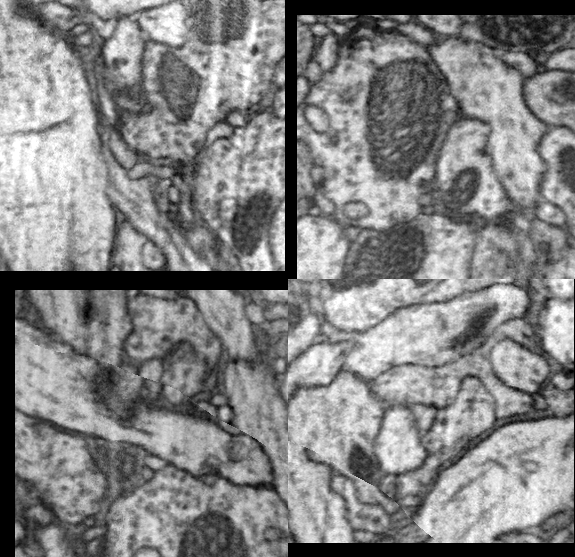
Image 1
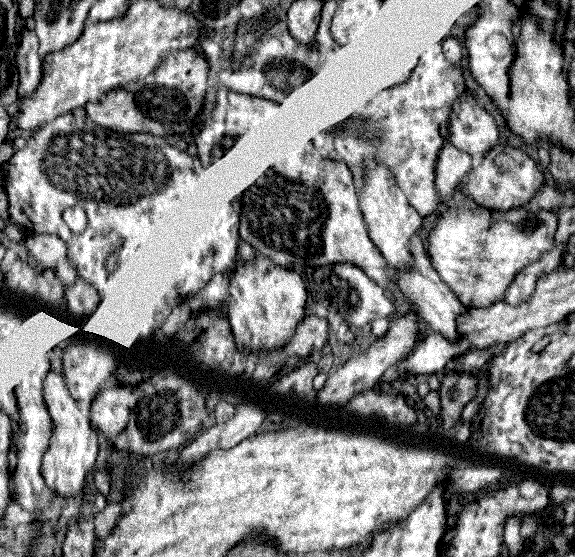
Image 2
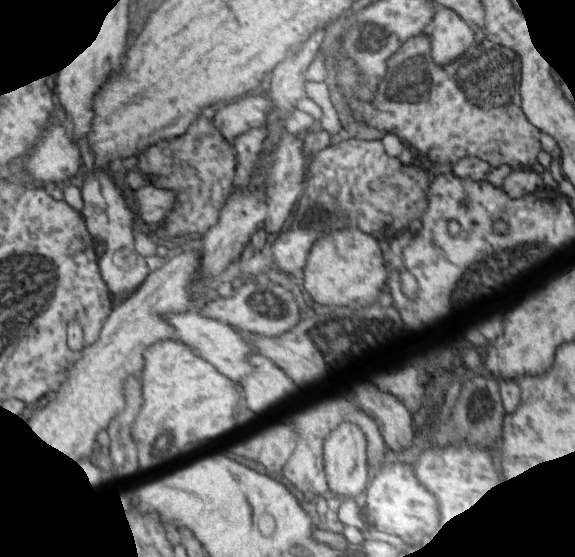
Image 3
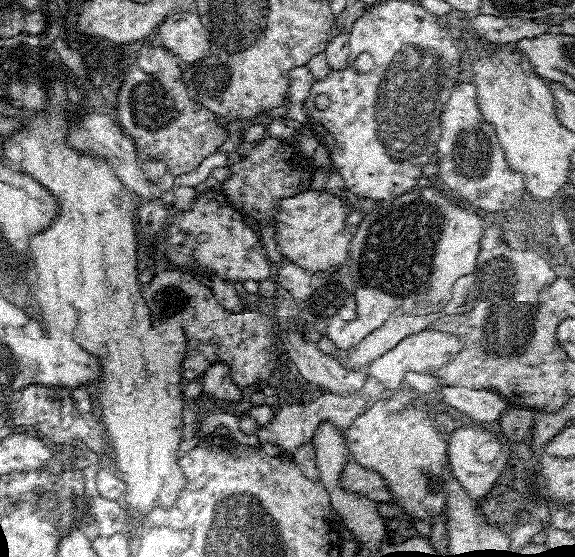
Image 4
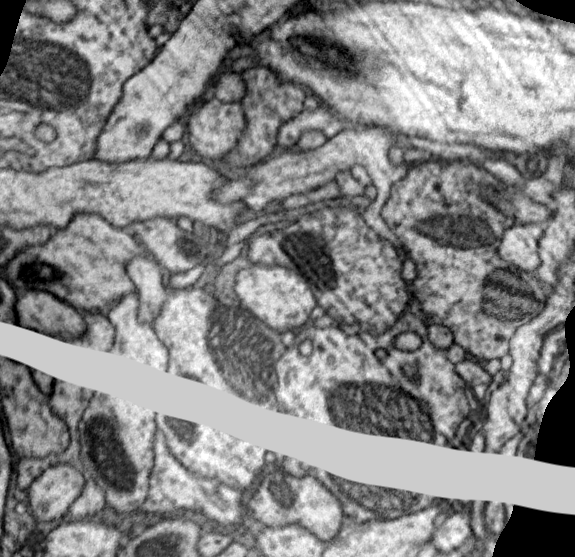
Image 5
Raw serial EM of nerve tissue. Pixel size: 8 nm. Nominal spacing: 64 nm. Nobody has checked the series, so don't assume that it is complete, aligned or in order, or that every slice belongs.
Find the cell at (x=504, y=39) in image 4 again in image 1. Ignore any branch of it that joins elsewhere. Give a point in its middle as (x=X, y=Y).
(x=522, y=62)

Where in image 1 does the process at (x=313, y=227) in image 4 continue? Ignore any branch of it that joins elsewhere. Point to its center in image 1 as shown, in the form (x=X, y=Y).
(x=313, y=255)

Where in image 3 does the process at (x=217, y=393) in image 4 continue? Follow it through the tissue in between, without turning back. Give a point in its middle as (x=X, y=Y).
(x=153, y=203)

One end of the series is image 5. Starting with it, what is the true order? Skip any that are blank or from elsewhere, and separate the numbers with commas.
5, 1, 3, 2, 4

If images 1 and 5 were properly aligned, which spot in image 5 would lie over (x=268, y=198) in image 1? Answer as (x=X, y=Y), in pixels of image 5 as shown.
(x=321, y=277)

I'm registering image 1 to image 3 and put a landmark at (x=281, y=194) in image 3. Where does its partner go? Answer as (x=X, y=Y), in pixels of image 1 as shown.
(x=210, y=253)

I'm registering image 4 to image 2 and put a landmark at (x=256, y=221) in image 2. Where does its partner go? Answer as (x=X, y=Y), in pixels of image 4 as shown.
(x=386, y=221)

